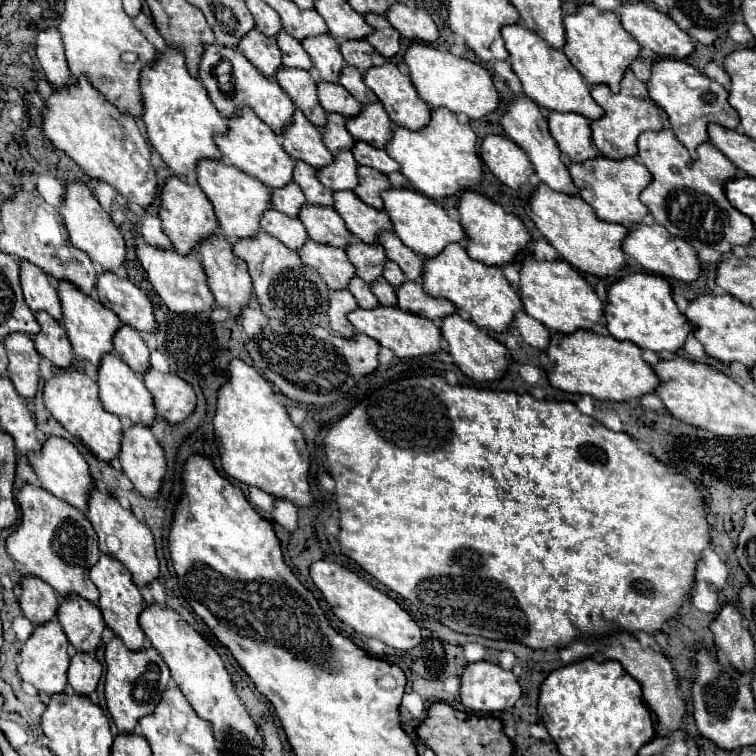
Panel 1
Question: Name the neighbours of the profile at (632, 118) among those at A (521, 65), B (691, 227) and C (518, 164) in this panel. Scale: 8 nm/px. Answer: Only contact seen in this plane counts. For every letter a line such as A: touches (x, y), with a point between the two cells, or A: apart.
A: touches (597, 104)
B: touches (641, 133)
C: apart

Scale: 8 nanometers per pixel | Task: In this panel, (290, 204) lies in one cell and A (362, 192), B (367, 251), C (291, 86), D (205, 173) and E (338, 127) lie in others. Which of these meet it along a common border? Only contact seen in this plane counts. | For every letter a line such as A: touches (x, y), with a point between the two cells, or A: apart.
A: apart
B: apart
C: apart
D: touches (269, 198)
E: apart

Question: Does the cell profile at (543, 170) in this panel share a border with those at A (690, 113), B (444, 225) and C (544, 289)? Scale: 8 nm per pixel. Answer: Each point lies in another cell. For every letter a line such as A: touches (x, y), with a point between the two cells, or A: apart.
A: apart
B: apart
C: apart

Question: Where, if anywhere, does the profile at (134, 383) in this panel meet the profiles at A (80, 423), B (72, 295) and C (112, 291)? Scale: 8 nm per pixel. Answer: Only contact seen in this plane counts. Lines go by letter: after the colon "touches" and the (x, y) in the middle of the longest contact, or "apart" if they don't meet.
A: touches (104, 406)
B: touches (102, 356)
C: apart

